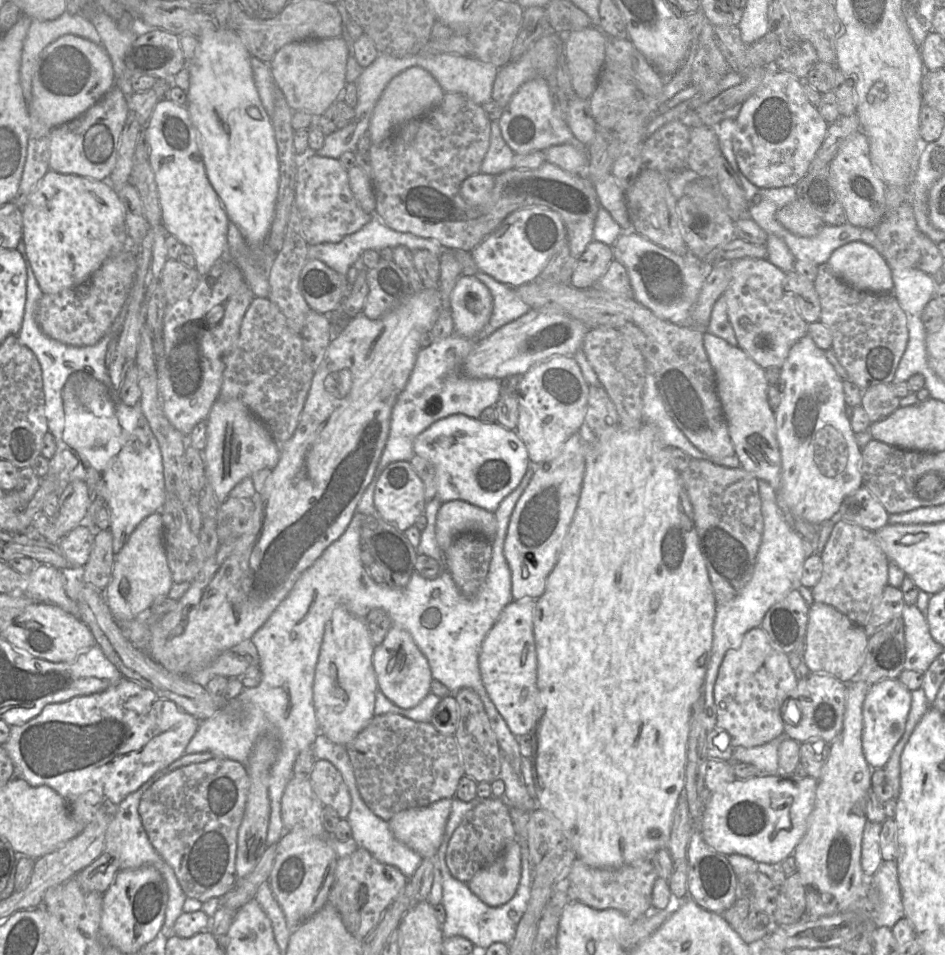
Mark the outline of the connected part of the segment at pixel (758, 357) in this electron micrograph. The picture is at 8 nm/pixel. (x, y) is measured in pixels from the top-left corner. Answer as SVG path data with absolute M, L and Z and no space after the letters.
M741 258L730 262L730 283L723 293L727 311L738 347L751 357L760 367L781 368L791 347L807 335L808 324L800 316L796 302L786 289L786 273L772 264L768 259Z

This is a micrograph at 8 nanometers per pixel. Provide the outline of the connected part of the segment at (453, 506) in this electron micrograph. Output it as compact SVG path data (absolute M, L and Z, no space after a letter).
M463 500L444 502L437 513L436 539L444 553L462 533L473 532L492 541L496 529L494 513Z

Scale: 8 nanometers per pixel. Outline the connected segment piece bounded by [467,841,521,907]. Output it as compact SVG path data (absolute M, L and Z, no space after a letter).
M511 841L503 853L476 872L467 885L482 902L496 907L514 896L520 875L521 846L517 841Z

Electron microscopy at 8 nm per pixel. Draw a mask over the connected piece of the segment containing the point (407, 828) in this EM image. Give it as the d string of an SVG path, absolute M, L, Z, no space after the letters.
M452 798L428 806L405 809L388 820L394 836L422 858L437 855L451 812Z

